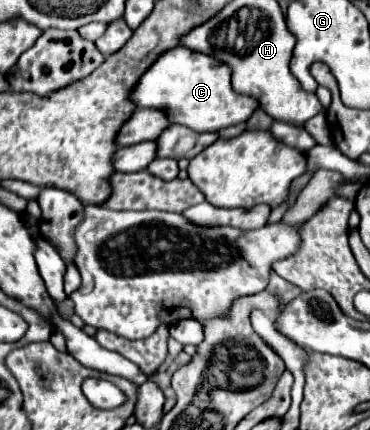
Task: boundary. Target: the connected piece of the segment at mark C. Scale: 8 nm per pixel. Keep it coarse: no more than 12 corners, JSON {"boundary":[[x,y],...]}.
{"boundary":[[176,46],[132,88],[136,108],[216,132],[258,108],[230,68]]}

